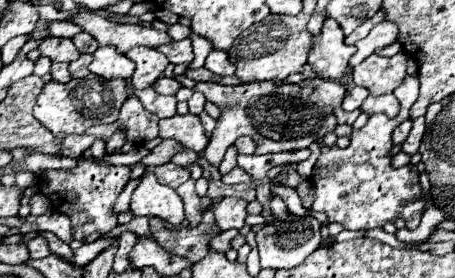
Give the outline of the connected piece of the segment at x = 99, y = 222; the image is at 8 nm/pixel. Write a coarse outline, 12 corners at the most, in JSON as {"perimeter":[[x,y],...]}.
{"perimeter":[[130,166],[46,170],[36,190],[70,218],[74,240],[118,226]]}

